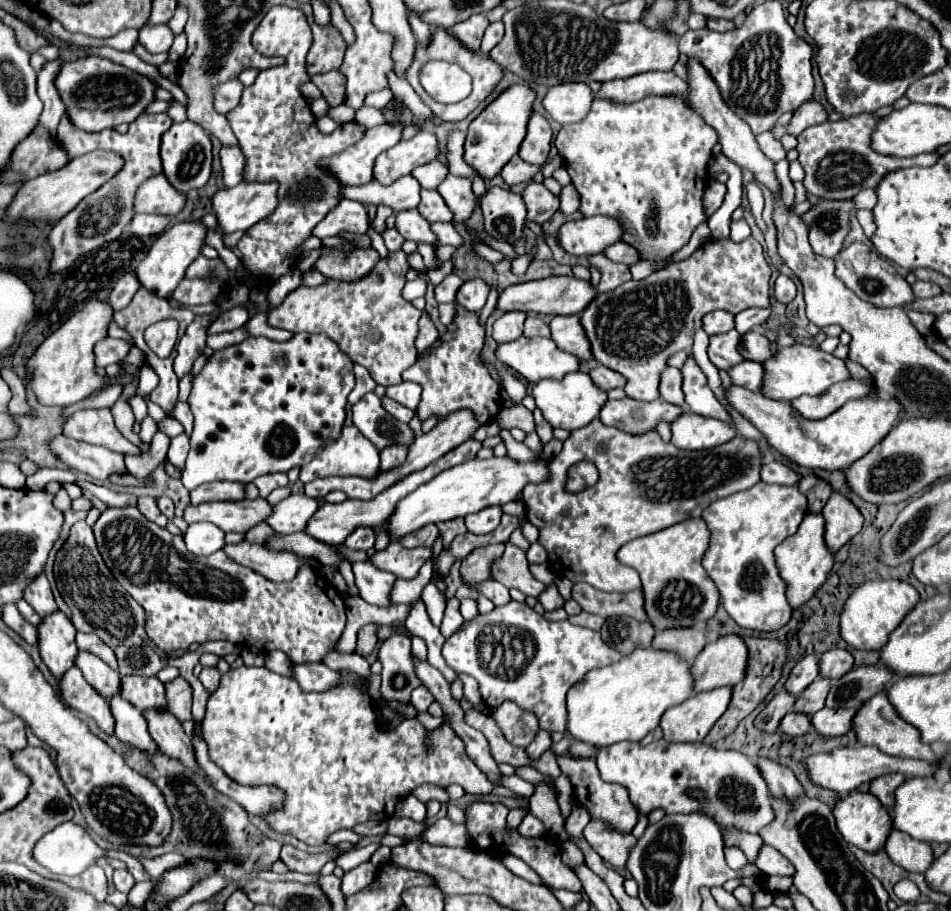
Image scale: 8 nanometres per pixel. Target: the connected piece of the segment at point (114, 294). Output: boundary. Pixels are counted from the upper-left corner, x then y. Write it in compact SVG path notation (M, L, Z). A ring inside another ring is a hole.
M134 270L126 272L126 274L116 282L114 290L112 290L110 296L108 296L110 306L114 306L114 310L124 308L126 304L130 304L132 296L138 292L138 288L140 288L140 282L138 282L136 272L134 272Z

